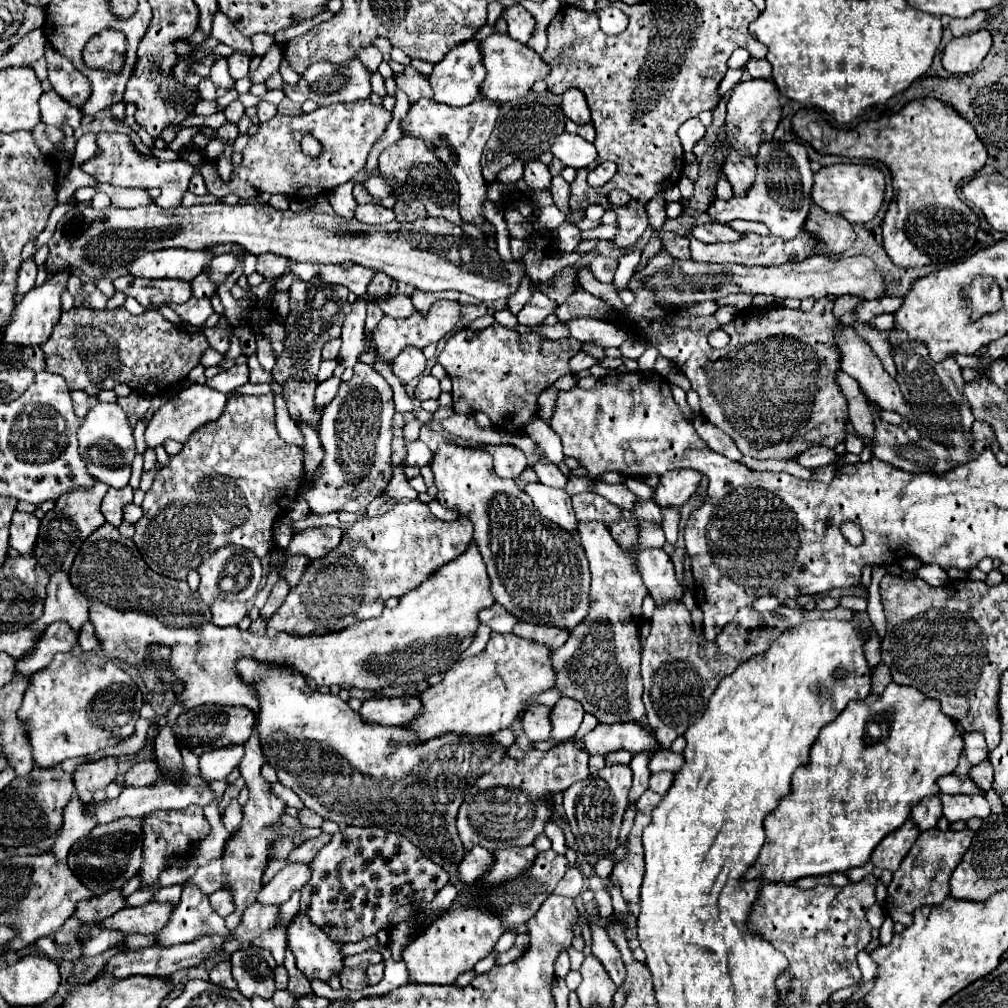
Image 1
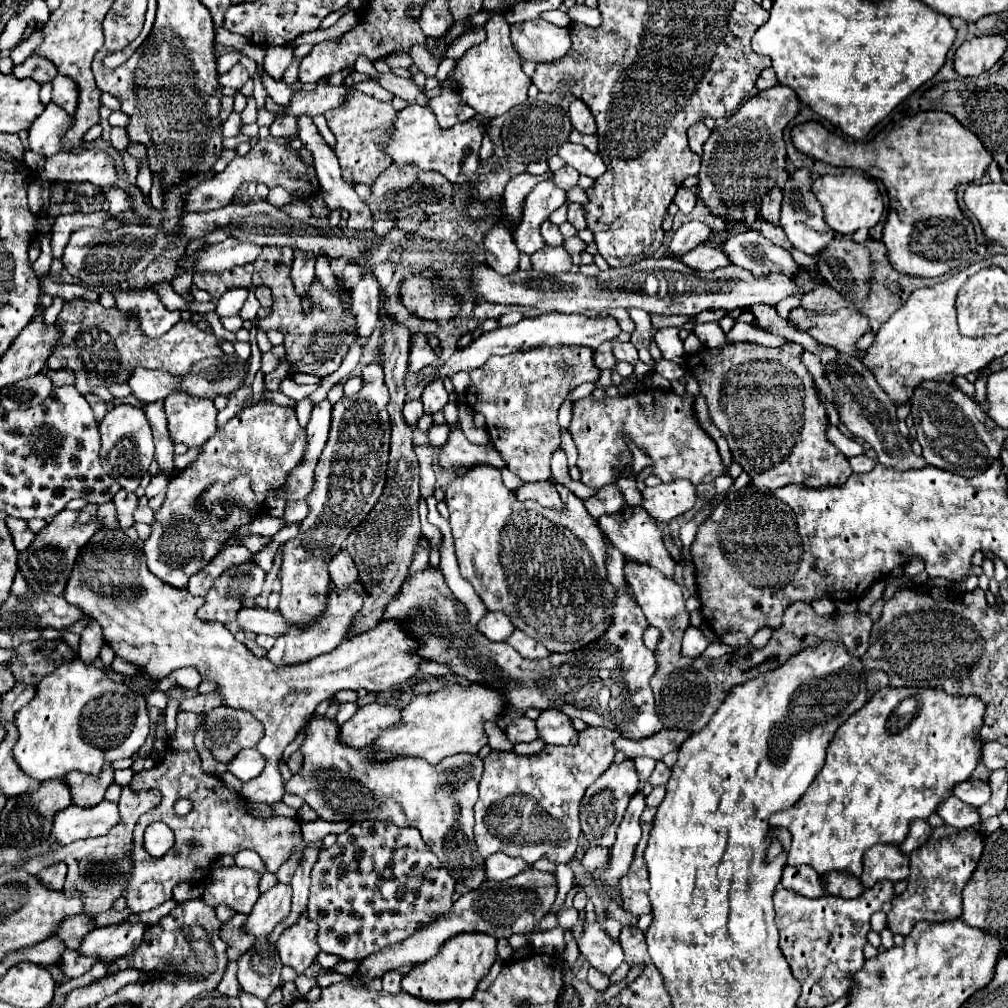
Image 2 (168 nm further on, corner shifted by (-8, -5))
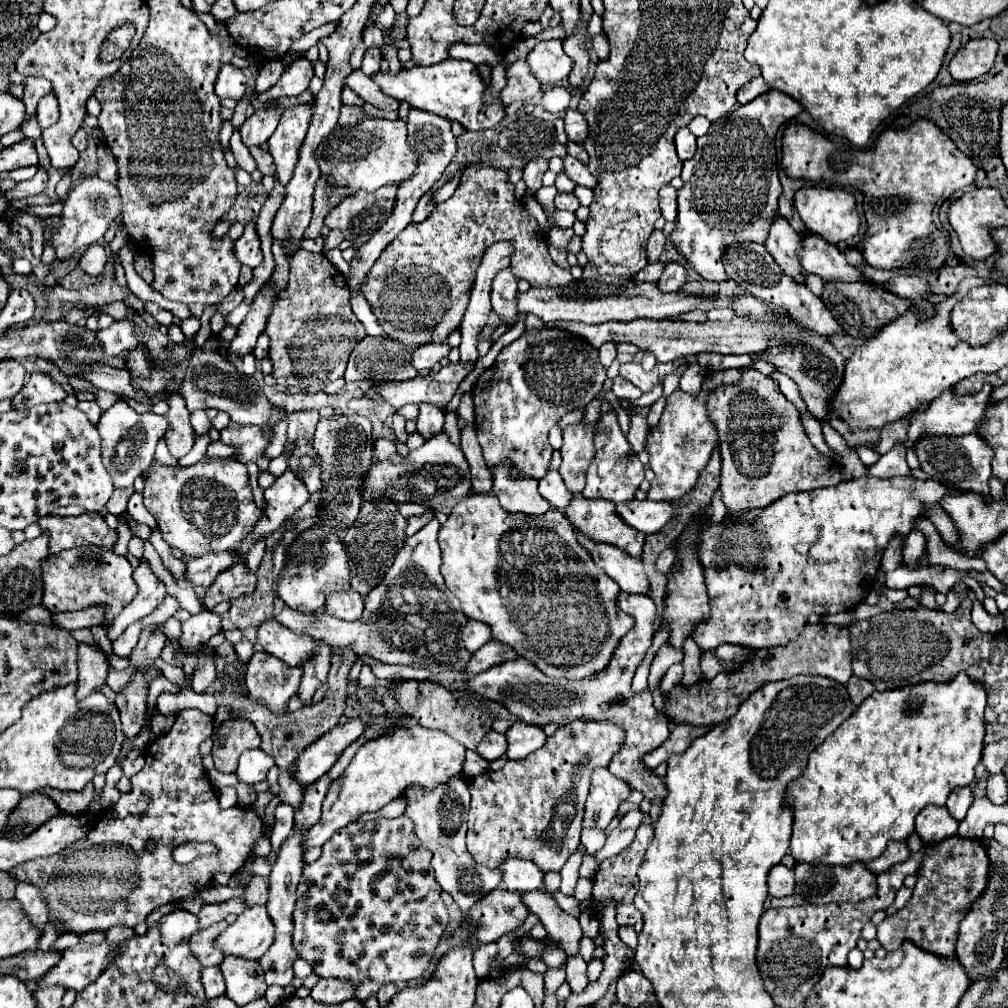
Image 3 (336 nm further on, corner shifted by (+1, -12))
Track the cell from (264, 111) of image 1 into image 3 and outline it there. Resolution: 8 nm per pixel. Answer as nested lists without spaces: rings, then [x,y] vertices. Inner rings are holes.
[[[311,105],[287,107],[279,127],[271,135],[269,153],[277,165],[277,181],[287,185],[291,181],[291,173],[299,161],[299,147],[307,133],[307,125],[311,121]]]

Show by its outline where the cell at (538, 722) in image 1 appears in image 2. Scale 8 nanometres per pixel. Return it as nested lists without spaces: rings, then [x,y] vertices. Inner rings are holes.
[[[526,716],[514,718],[514,720],[508,724],[508,728],[506,728],[504,734],[508,736],[508,740],[510,740],[512,744],[532,742],[532,740],[536,740],[536,722],[530,720],[530,718],[526,718]]]

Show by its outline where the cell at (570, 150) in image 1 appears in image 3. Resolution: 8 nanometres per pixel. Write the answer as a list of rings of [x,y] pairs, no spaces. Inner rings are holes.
[[[567,155],[567,157],[563,159],[563,165],[565,165],[565,169],[563,169],[565,175],[567,175],[573,183],[583,185],[583,187],[589,187],[589,189],[595,189],[597,181],[595,181],[595,177],[589,173],[587,165],[583,165],[581,161],[577,161],[577,159],[571,157],[571,155]]]

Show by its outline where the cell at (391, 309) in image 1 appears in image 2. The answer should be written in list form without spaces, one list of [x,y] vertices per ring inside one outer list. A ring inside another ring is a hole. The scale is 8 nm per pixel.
[[[414,336],[412,338],[412,346],[410,346],[410,364],[408,370],[410,372],[418,372],[426,366],[434,366],[438,362],[436,352],[430,348],[428,340],[424,336]]]

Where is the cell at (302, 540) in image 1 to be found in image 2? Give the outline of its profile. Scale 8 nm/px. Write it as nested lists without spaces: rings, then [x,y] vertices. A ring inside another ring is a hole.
[[[342,550],[340,554],[336,554],[336,558],[332,558],[332,562],[328,564],[328,572],[330,572],[330,578],[336,586],[344,588],[352,582],[358,580],[358,574],[356,574],[356,566],[350,558],[350,554],[346,550]]]

